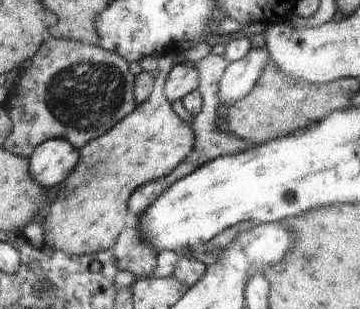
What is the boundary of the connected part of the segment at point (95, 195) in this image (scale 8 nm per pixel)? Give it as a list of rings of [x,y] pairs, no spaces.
[[[165,54],[158,57],[159,74],[154,80],[149,98],[139,104],[121,123],[115,124],[106,135],[100,136],[80,150],[81,163],[62,185],[56,201],[48,209],[46,221],[42,224],[45,229],[45,244],[51,246],[54,251],[81,256],[111,249],[118,240],[119,232],[128,226],[125,218],[129,214],[130,196],[143,184],[170,175],[183,160],[189,158],[194,150],[195,134],[189,122],[185,122],[173,110],[170,98],[164,90],[167,73],[173,68],[176,56],[177,54]]]

